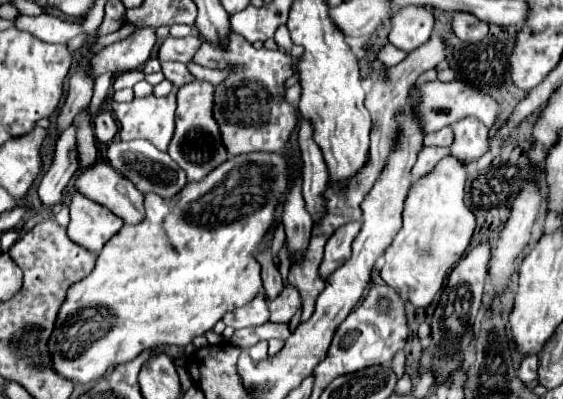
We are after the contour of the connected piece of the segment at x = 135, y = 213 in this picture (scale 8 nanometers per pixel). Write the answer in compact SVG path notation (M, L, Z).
M95 163L77 177L77 191L85 197L109 207L127 225L137 225L145 219L143 193L111 165Z

